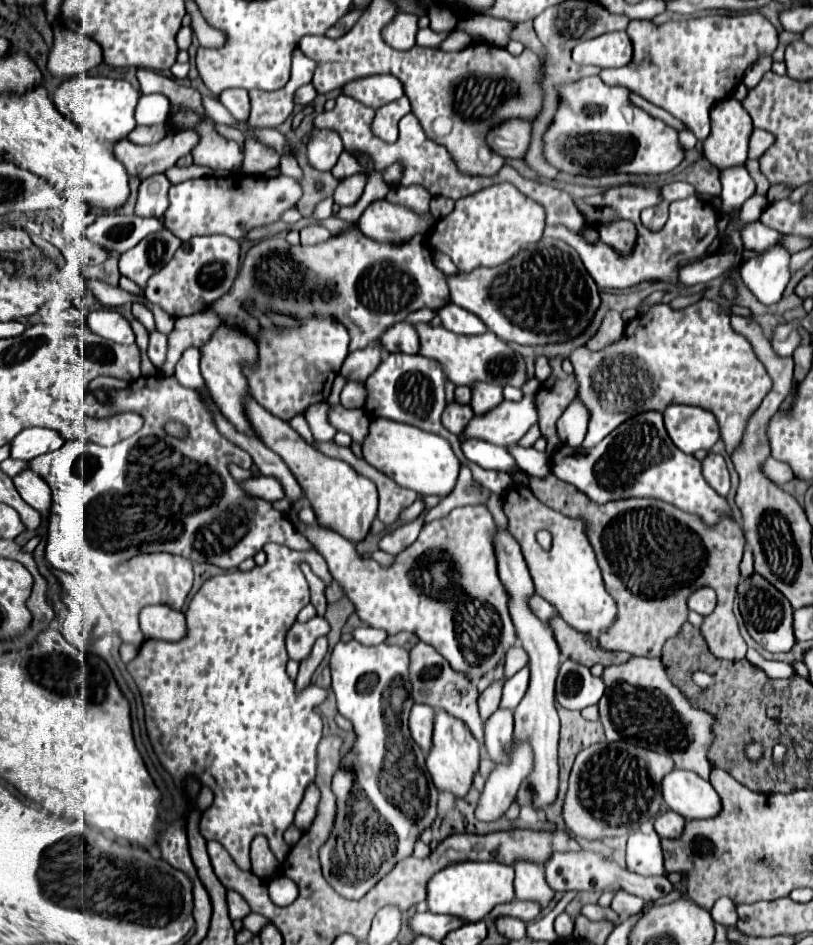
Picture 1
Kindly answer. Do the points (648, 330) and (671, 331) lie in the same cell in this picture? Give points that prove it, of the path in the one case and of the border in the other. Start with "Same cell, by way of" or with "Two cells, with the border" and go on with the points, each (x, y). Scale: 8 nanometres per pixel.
Same cell, by way of (659, 330)

